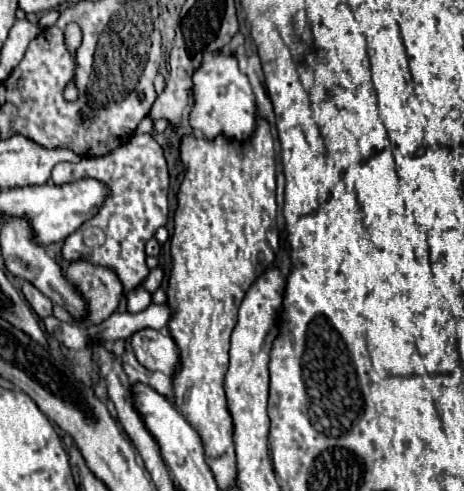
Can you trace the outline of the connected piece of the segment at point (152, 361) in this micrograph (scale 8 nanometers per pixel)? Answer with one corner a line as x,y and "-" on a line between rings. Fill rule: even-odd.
153,328
137,330
131,336
131,348
139,364
143,364
151,372
159,370
167,376
173,376
173,372
179,368
177,346
169,336
169,332
165,330
153,330

